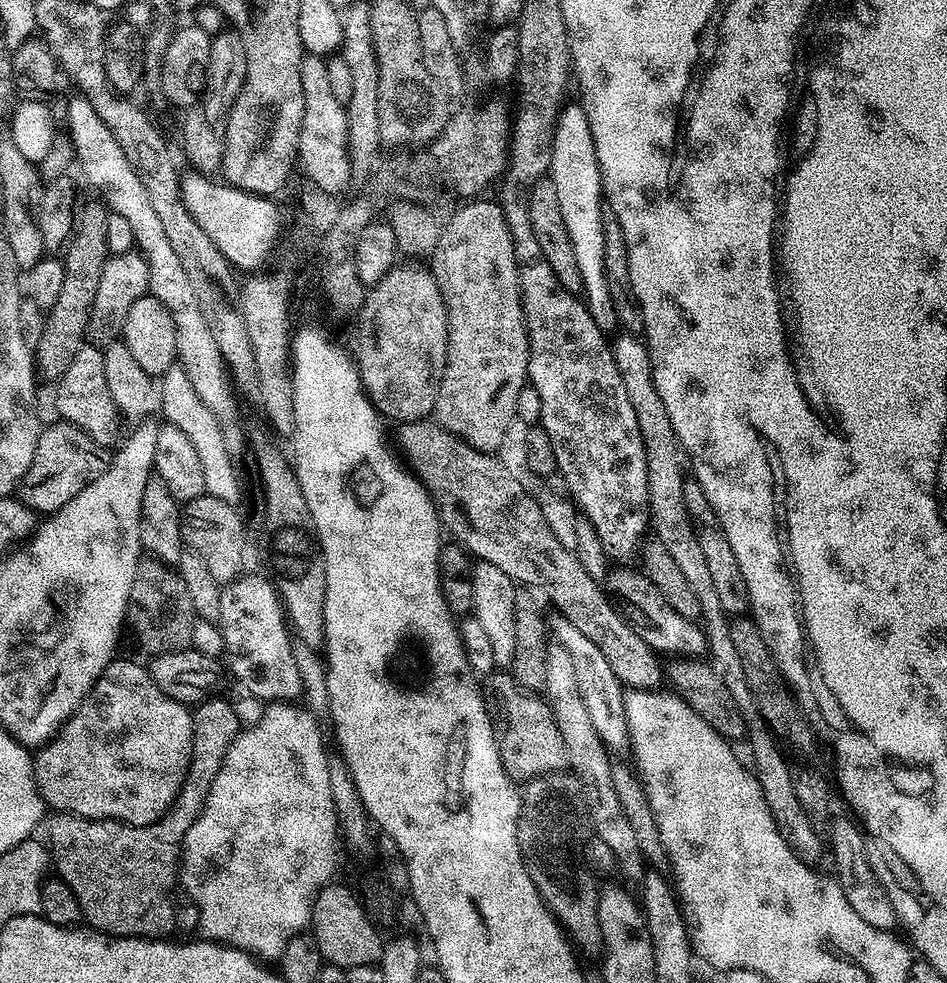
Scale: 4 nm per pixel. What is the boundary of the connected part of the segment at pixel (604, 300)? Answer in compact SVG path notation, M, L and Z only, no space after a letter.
M576 102L571 104L569 103L561 111L556 123L556 134L552 143L550 178L558 190L558 203L562 210L562 218L566 222L566 231L570 233L570 242L574 246L574 258L578 261L578 270L582 274L582 282L584 283L582 299L584 305L590 310L590 318L594 318L594 322L598 325L598 330L602 330L605 334L612 334L620 328L620 319L618 318L618 310L614 310L614 298L610 298L610 290L606 282L604 259L602 258L606 204L602 199L598 154L594 150L594 138L590 134L590 122L586 118L583 107Z

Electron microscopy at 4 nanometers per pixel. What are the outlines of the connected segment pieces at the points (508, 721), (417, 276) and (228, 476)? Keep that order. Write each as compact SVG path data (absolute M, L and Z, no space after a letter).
M508 670L490 673L483 681L482 693L496 730L501 764L513 781L527 782L568 768L566 742L562 742L562 733L558 730L558 722L554 722L547 699L521 688Z
M393 267L392 271L387 272L377 284L371 285L367 289L363 307L358 312L360 317L360 325L356 328L356 352L354 351L354 359L356 367L360 369L360 381L364 387L364 393L367 394L369 402L376 407L381 417L387 418L389 421L403 422L406 420L423 420L433 415L436 406L436 395L438 394L438 386L440 379L444 373L446 366L446 358L448 357L448 311L444 305L442 294L436 285L436 279L432 276L431 271L420 268L400 268Z
M174 366L159 377L158 408L161 413L164 411L163 419L178 426L178 430L183 430L190 437L194 450L198 450L198 459L202 462L202 475L206 477L205 493L214 498L222 498L222 502L227 504L239 505L241 503L240 480L236 477L236 468L232 465L235 464L234 457L228 453L222 426L218 418L214 418L206 402L198 398L194 386L190 386L190 378L184 368Z

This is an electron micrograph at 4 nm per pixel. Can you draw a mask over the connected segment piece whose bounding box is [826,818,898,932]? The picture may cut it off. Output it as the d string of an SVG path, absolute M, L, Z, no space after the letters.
M852 818L847 819L834 821L832 829L829 830L828 834L826 832L826 844L830 849L830 856L832 852L833 862L836 863L837 873L835 872L835 875L838 877L842 894L846 894L846 902L850 902L851 908L869 926L887 932L893 931L898 924L894 906L882 886L882 882L876 877L870 866L864 845L864 834L859 823Z

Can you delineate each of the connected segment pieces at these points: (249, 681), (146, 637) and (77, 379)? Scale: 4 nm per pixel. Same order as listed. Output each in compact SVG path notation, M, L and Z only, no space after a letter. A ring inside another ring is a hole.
M241 574L221 587L220 633L227 652L226 661L232 667L232 676L241 684L243 691L256 695L265 702L292 702L303 693L302 678L298 678L298 666L294 663L293 637L288 637L289 621L276 591L276 585L267 575L247 576Z
M155 558L145 559L137 568L136 577L130 586L126 617L127 627L132 627L141 650L148 652L149 657L154 657L167 652L180 652L189 647L193 619L190 590L186 590L186 582L182 582L179 571Z
M88 342L74 354L74 362L66 366L66 374L55 381L56 408L60 411L59 419L66 424L73 424L82 430L95 444L112 446L121 439L122 421L120 411L114 406L114 398L110 398L110 390L106 387L106 370L102 367L103 351L97 345Z

